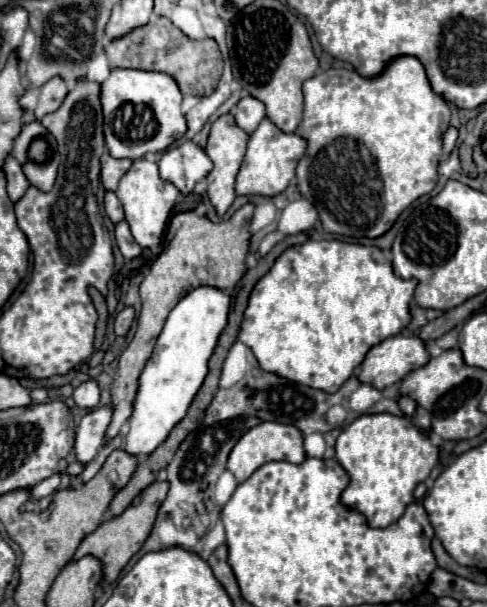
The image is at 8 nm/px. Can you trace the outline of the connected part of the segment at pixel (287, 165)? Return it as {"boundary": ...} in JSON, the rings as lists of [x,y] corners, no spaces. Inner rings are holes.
{"boundary":[[[264,118],[256,132],[250,134],[248,152],[236,176],[236,194],[264,194],[276,196],[286,190],[290,180],[294,178],[294,170],[298,160],[306,150],[306,140],[300,134],[282,132],[270,118]]]}

